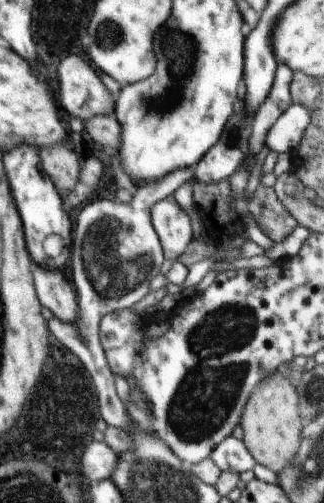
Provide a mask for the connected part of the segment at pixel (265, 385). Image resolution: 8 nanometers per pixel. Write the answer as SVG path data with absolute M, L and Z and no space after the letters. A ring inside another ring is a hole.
M278 371L265 377L250 394L240 426L243 428L242 441L253 460L275 473L281 472L294 460L305 427L300 417L296 388Z

